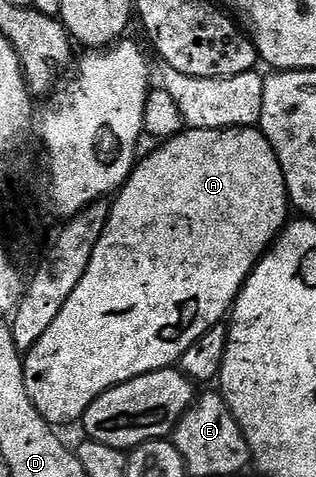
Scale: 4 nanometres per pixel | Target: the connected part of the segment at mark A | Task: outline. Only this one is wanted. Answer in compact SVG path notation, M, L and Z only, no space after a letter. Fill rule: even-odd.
M247 126L246 128L230 128L229 130L189 130L187 128L175 134L170 139L161 141L157 150L152 150L148 155L141 157L136 165L132 168L131 176L125 180L124 187L111 199L111 210L109 218L106 220L105 230L98 240L98 244L94 247L93 256L90 258L89 267L86 268L86 274L79 281L77 288L71 292L70 298L66 300L62 310L55 317L54 322L50 324L50 328L42 333L42 338L38 340L32 348L24 354L24 371L26 372L26 392L30 392L30 400L34 400L34 408L38 408L38 412L50 423L53 427L61 428L67 422L79 423L83 419L84 413L90 408L90 404L94 404L94 400L98 400L100 394L105 394L110 388L114 388L118 384L126 384L126 380L134 380L143 374L150 372L158 372L175 367L179 363L180 357L186 352L186 348L190 348L190 344L194 344L194 340L198 340L198 336L202 336L202 332L210 332L210 328L221 325L229 317L232 303L240 294L241 288L244 286L244 281L250 277L252 270L256 267L256 263L268 253L268 247L275 242L276 237L280 235L286 223L289 221L290 203L288 201L288 189L286 188L286 180L282 176L282 168L278 164L278 156L274 156L274 148L270 148L270 140L266 140L266 136L260 129L255 126Z

